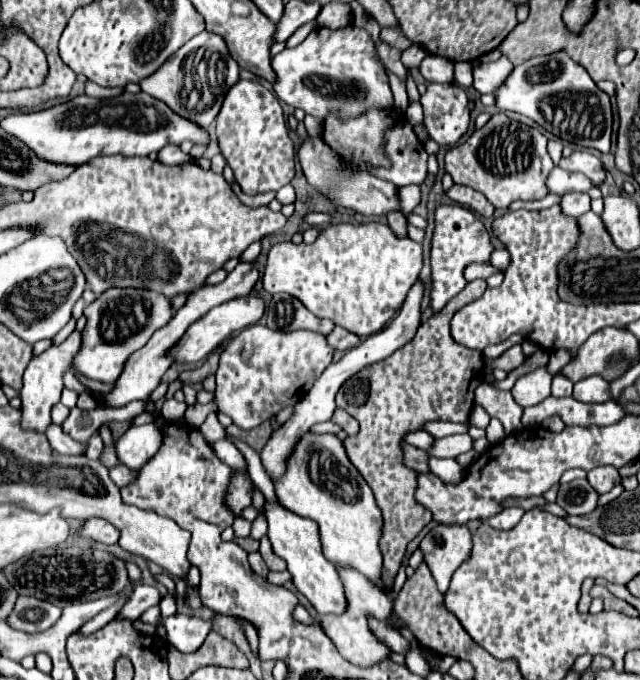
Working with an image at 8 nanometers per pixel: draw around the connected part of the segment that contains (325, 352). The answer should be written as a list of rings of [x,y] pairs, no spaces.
[[[261,324],[247,326],[229,342],[229,346],[221,354],[219,368],[215,374],[217,390],[213,398],[213,402],[217,404],[217,412],[227,414],[233,420],[233,424],[237,424],[243,430],[255,428],[261,422],[271,420],[285,406],[295,406],[309,392],[313,382],[325,372],[331,360],[333,360],[333,348],[327,344],[323,334],[309,332],[309,330],[275,332]]]

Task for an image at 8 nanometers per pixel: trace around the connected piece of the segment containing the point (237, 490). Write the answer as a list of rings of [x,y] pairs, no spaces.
[[[235,472],[231,478],[231,486],[229,486],[229,494],[227,494],[227,504],[229,508],[235,512],[235,516],[239,516],[239,512],[251,504],[251,486],[253,482],[249,478],[245,478],[243,474]]]

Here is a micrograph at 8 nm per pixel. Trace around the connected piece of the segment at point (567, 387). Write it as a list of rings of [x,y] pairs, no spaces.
[[[561,372],[553,376],[553,388],[551,388],[551,394],[553,396],[571,396],[571,390],[573,390],[573,382],[569,378],[565,378]]]

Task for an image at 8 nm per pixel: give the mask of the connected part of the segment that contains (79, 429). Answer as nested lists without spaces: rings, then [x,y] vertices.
[[[129,402],[127,406],[113,410],[105,406],[97,406],[95,410],[79,410],[79,408],[71,408],[67,420],[63,422],[63,430],[65,434],[69,434],[75,442],[87,444],[87,440],[101,430],[103,424],[111,424],[111,422],[127,422],[129,418],[135,418],[139,414],[145,412],[145,402]]]

